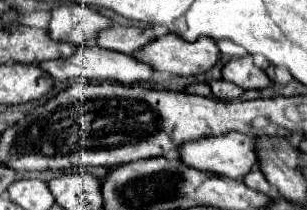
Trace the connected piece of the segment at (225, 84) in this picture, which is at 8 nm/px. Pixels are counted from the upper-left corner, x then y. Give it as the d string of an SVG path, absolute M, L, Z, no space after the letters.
M225 79L211 81L211 91L213 91L213 95L215 95L217 99L221 99L221 101L233 101L233 99L237 99L237 97L243 93L243 89L241 89L239 85L229 83L229 81L225 81Z

